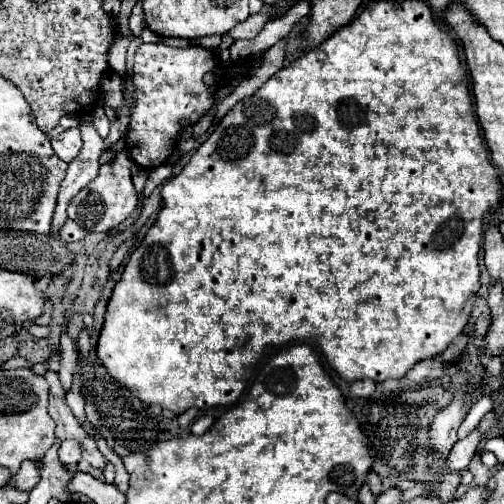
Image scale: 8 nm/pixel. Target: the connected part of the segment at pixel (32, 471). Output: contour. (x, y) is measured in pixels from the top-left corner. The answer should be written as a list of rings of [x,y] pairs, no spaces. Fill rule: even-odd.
[[[24,462],[20,472],[12,476],[10,486],[20,490],[20,492],[30,492],[38,484],[38,478],[40,478],[40,472],[38,472],[36,464],[34,462]]]

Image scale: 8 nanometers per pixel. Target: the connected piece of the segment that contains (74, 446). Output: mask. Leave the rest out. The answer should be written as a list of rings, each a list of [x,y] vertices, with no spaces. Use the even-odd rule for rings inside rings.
[[[64,440],[62,446],[60,446],[60,460],[68,466],[76,466],[82,458],[82,450],[78,446],[78,442],[74,440]]]

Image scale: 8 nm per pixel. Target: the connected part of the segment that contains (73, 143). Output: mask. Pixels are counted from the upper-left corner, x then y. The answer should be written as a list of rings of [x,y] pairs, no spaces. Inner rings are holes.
[[[77,127],[64,131],[58,138],[52,140],[52,148],[54,148],[56,156],[64,162],[72,162],[80,154],[82,146],[81,134]]]

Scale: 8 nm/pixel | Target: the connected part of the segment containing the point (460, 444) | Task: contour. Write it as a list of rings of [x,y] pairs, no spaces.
[[[478,428],[474,429],[465,438],[459,439],[453,445],[447,457],[447,468],[450,471],[461,471],[466,469],[475,455],[474,453],[478,448],[480,440],[482,440],[482,436],[480,436]]]

